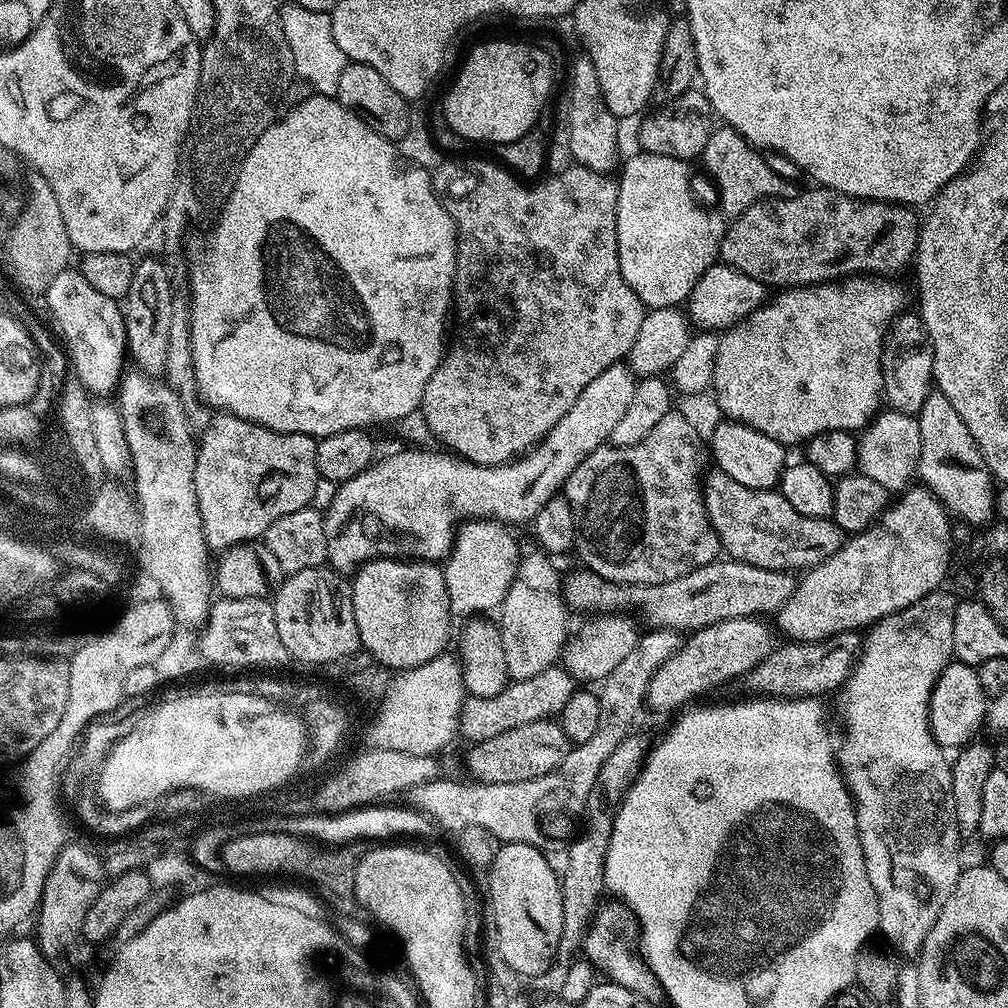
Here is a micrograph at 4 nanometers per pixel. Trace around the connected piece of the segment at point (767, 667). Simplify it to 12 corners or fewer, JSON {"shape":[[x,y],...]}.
{"shape":[[859,631],[773,647],[742,685],[760,698],[821,698],[844,687]]}

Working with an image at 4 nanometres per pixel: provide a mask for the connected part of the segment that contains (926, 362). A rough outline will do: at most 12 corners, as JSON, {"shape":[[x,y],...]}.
{"shape":[[919,315],[893,323],[884,394],[919,414],[934,391],[932,339]]}

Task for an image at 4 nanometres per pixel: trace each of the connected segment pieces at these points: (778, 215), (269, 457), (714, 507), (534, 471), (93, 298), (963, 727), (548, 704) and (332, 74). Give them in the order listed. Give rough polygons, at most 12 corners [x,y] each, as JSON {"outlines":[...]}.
{"outlines":[[[812,186],[749,206],[719,259],[775,290],[894,274],[922,224]],[[216,414],[194,480],[209,549],[313,503],[316,440]],[[712,470],[702,482],[720,547],[775,572],[846,543],[779,490]],[[610,366],[506,464],[377,459],[335,489],[333,569],[440,562],[458,525],[535,521],[634,402]],[[66,270],[48,308],[89,393],[115,389],[129,347],[126,312]],[[950,662],[928,703],[940,747],[959,750],[986,724],[989,693]],[[553,666],[490,698],[468,696],[469,742],[559,717],[573,677]],[[280,9],[296,76],[336,96],[350,61],[331,15]]]}

